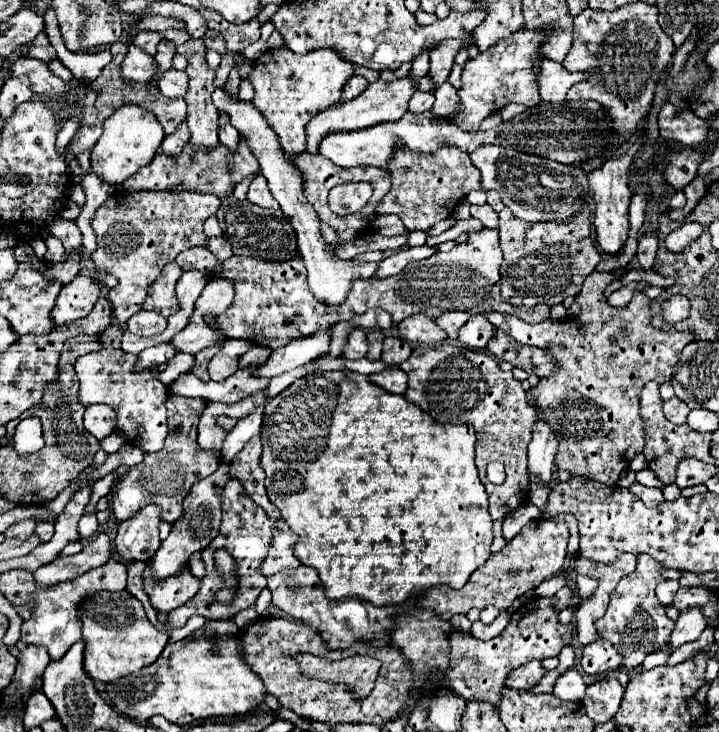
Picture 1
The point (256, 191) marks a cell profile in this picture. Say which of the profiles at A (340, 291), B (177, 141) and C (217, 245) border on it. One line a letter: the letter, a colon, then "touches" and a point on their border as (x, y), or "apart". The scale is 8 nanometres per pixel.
A: touches (270, 189)
B: apart
C: apart

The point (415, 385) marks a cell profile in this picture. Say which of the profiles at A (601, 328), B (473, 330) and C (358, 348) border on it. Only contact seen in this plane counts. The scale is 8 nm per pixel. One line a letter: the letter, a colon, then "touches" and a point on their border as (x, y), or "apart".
A: touches (537, 412)
B: touches (467, 347)
C: apart

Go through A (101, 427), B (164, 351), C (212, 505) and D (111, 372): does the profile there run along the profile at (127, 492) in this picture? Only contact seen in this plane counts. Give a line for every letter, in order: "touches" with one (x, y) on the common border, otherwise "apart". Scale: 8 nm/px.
A: apart
B: apart
C: touches (190, 490)
D: touches (166, 428)

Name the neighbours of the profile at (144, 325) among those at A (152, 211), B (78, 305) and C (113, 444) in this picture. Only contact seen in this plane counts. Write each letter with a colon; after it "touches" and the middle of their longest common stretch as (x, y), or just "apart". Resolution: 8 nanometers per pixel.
A: touches (131, 316)
B: apart
C: apart

